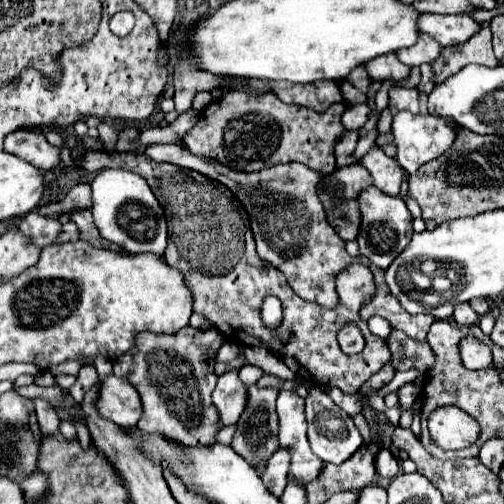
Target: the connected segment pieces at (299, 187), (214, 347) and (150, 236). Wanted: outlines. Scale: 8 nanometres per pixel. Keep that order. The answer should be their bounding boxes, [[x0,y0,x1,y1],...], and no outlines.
[[145,143,363,307],[113,327,223,447],[91,169,167,255]]

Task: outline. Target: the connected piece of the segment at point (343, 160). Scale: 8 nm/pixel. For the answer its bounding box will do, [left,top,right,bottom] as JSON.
[335,131,359,167]

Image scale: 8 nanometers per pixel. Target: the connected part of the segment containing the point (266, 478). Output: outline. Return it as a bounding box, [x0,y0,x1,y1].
[261,449,291,497]

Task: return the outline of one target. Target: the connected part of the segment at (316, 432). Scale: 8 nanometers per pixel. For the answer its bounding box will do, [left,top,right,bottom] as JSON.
[305,385,363,463]

